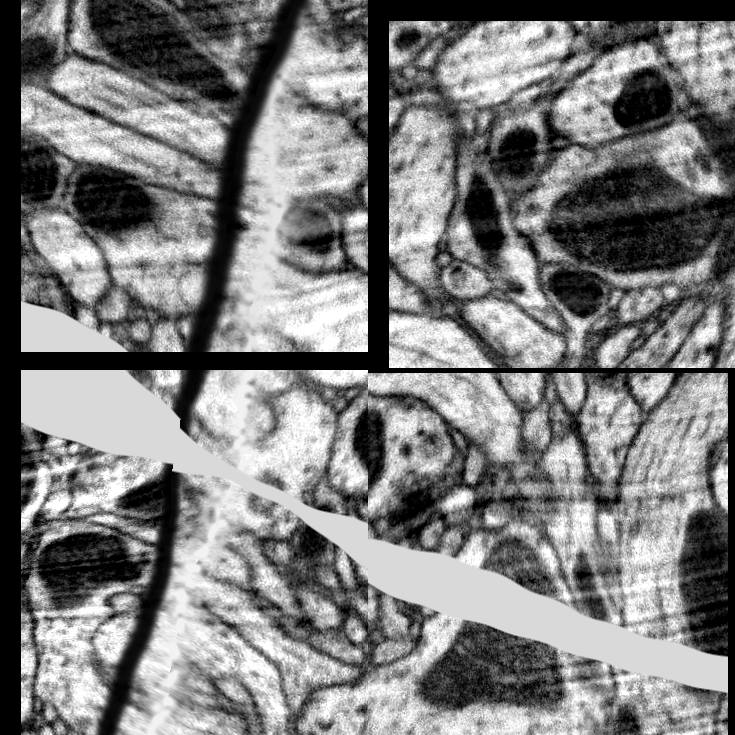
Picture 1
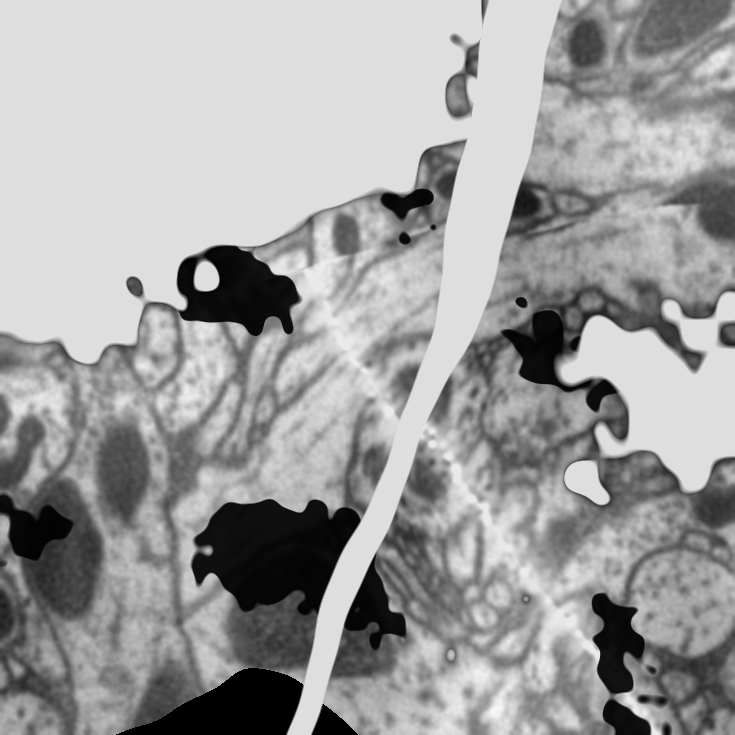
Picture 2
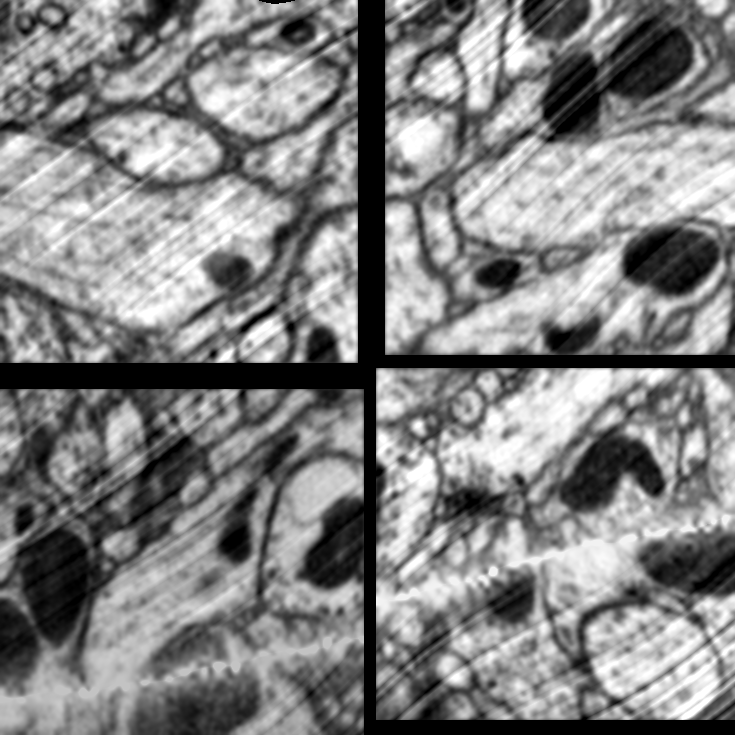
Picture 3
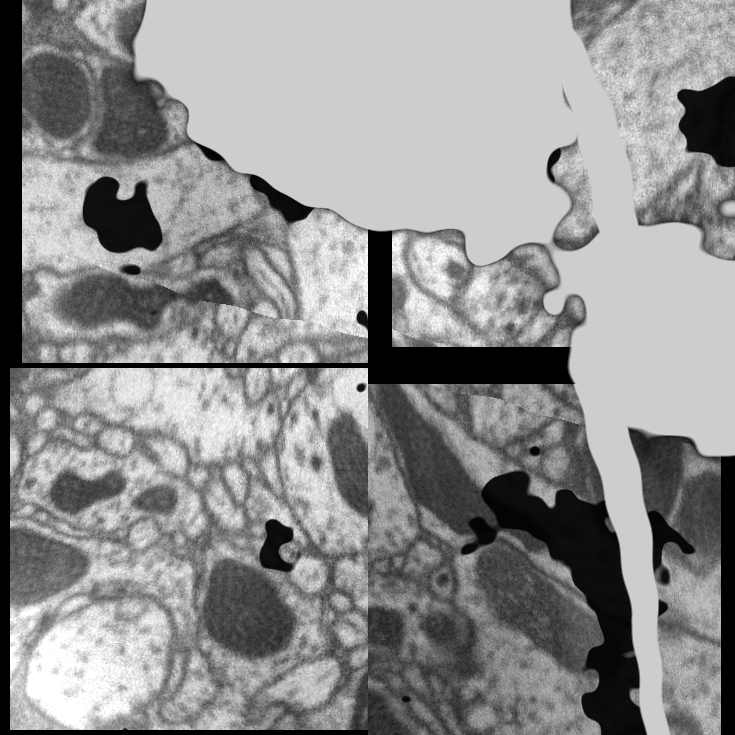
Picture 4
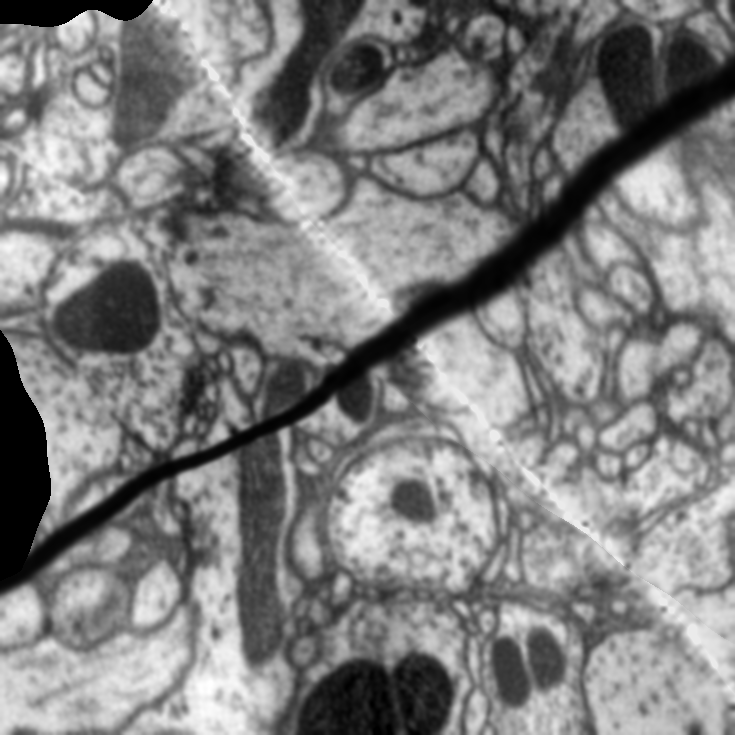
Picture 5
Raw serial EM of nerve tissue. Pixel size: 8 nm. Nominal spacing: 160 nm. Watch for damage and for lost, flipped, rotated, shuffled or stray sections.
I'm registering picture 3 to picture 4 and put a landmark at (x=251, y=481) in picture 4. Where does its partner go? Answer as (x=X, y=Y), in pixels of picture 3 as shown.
(x=473, y=495)

